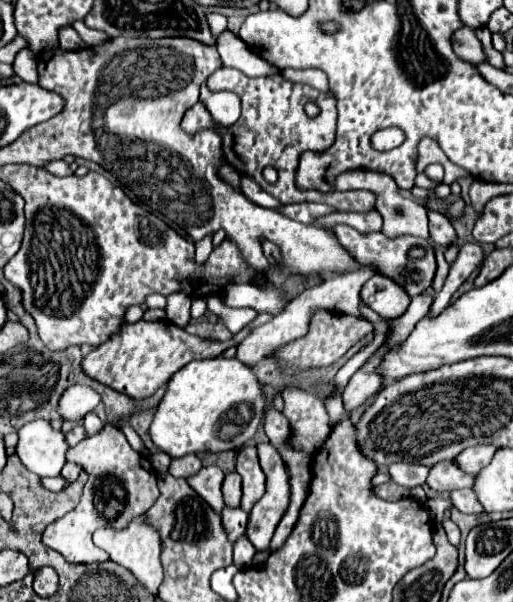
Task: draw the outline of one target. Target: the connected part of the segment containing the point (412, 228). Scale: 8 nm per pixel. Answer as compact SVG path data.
M345 172L343 176L339 176L339 190L369 190L377 196L377 210L383 216L383 234L387 234L389 238L395 236L403 236L403 234L413 234L413 236L421 236L421 238L429 238L429 230L427 230L427 208L423 204L419 204L413 198L405 198L399 194L397 184L391 180L391 176L381 174L381 172Z

